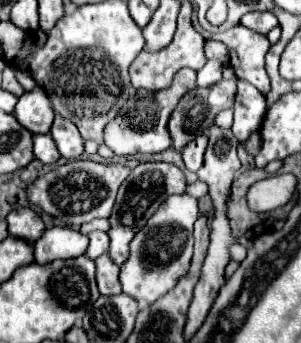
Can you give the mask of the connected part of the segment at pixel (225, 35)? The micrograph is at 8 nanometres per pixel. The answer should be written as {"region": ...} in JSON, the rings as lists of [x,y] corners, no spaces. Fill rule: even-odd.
{"region":[[[194,26],[206,40],[220,40],[230,50],[232,66],[236,68],[236,76],[254,84],[262,94],[270,92],[270,80],[264,68],[264,56],[270,48],[270,42],[264,34],[256,34],[242,26],[224,30],[220,34],[210,34],[200,26]]]}

